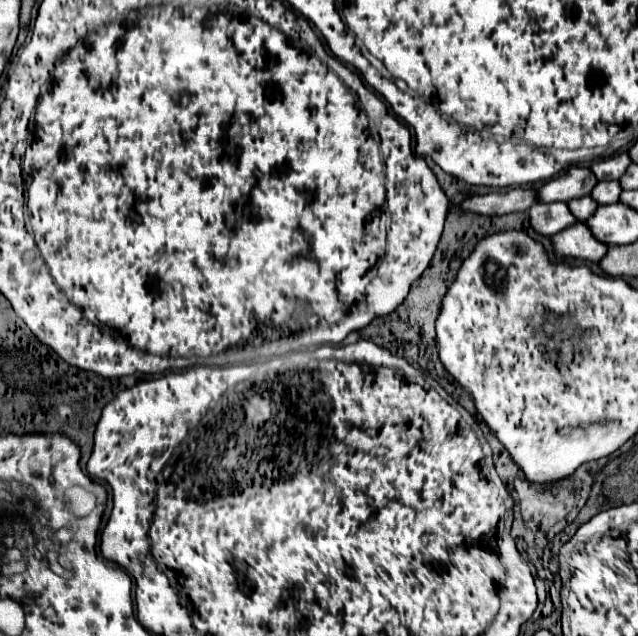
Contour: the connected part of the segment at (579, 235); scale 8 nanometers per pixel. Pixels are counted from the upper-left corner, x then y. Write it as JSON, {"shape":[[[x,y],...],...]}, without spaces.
{"shape":[[[574,223],[560,233],[550,237],[554,255],[560,259],[584,259],[584,261],[600,261],[608,251],[606,245],[600,245],[594,237],[590,237],[590,229],[584,223]]]}

